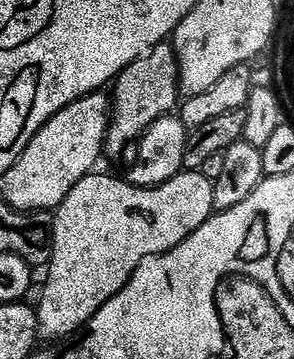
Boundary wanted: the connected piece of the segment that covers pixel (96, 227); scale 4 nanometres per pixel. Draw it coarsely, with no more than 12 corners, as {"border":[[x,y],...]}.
{"border":[[93,171],[52,219],[36,317],[67,339],[214,212],[212,181]]}

